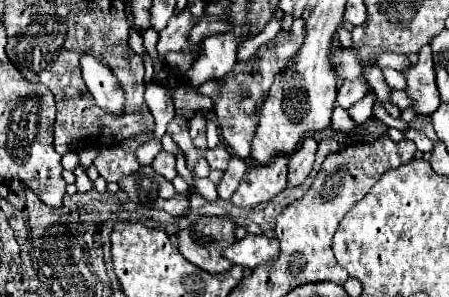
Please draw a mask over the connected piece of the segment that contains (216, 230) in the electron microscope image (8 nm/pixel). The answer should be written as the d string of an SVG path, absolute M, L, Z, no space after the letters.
M229 215L197 217L191 229L181 229L177 233L179 251L187 261L203 271L209 271L213 275L225 273L227 269L231 269L231 261L223 257L223 251L237 241L235 229L237 219Z

